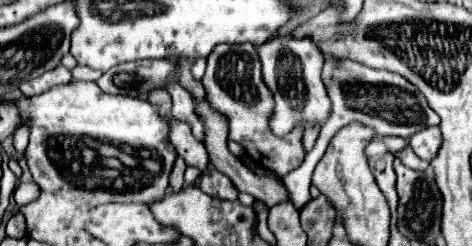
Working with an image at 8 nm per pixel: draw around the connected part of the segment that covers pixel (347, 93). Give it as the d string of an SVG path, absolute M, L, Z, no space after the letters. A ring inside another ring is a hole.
M338 60L338 62L324 62L324 70L322 70L322 78L324 84L328 88L328 96L332 100L332 114L330 118L322 124L320 136L316 140L316 146L306 154L304 162L292 170L290 174L286 174L282 178L284 186L290 192L290 200L292 204L296 204L296 208L304 208L312 198L310 198L310 180L312 180L312 172L318 164L318 160L322 158L324 150L328 148L330 138L344 128L346 124L358 120L364 126L374 128L378 134L384 136L414 136L414 132L420 132L420 128L428 128L428 126L438 126L440 124L440 116L436 116L436 112L432 112L432 108L428 106L428 102L424 100L422 92L418 92L404 76L388 72L388 70L374 70L368 68L360 62L354 60Z

